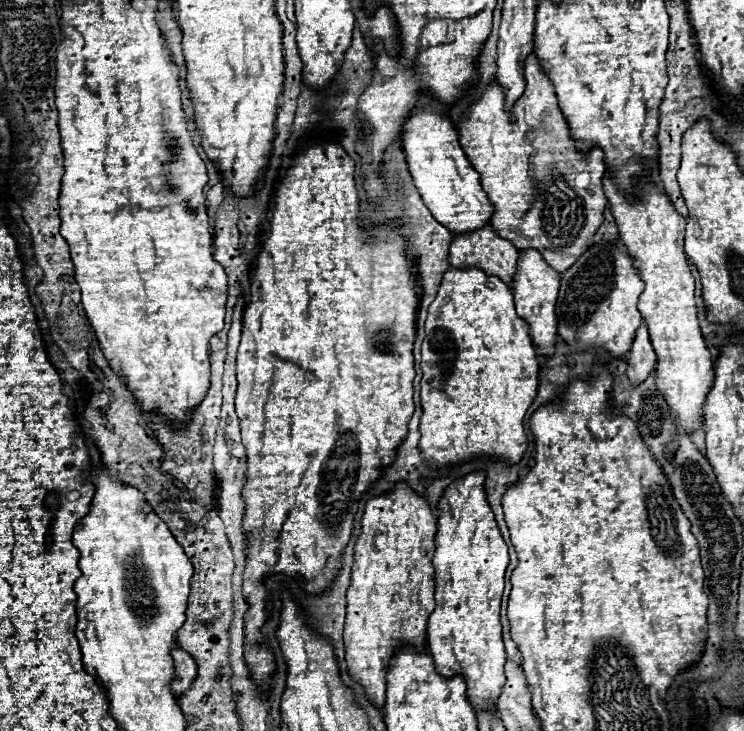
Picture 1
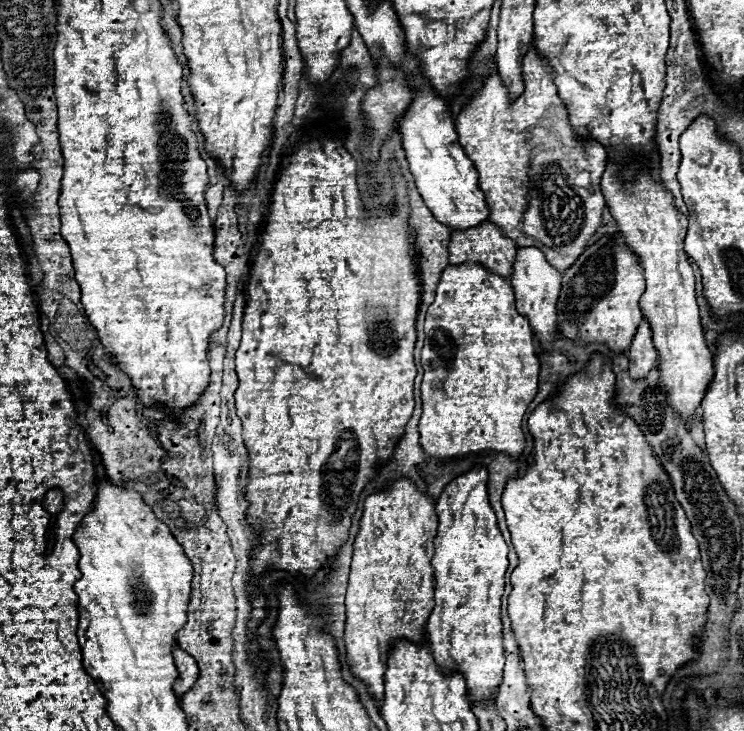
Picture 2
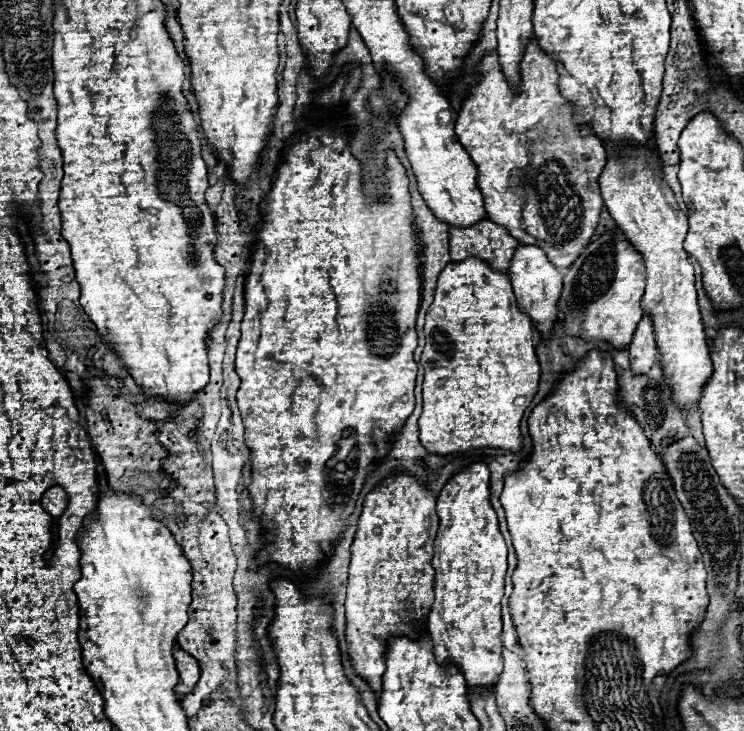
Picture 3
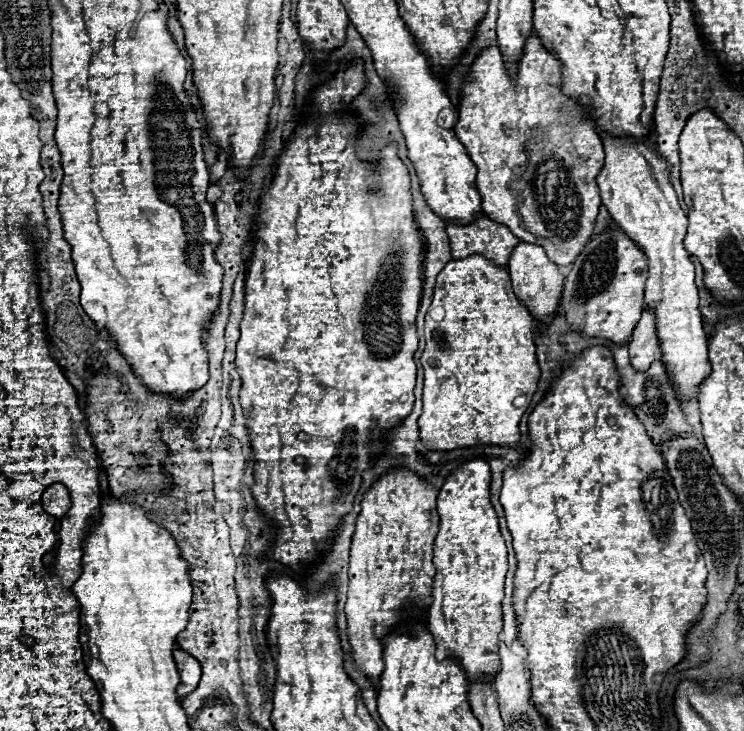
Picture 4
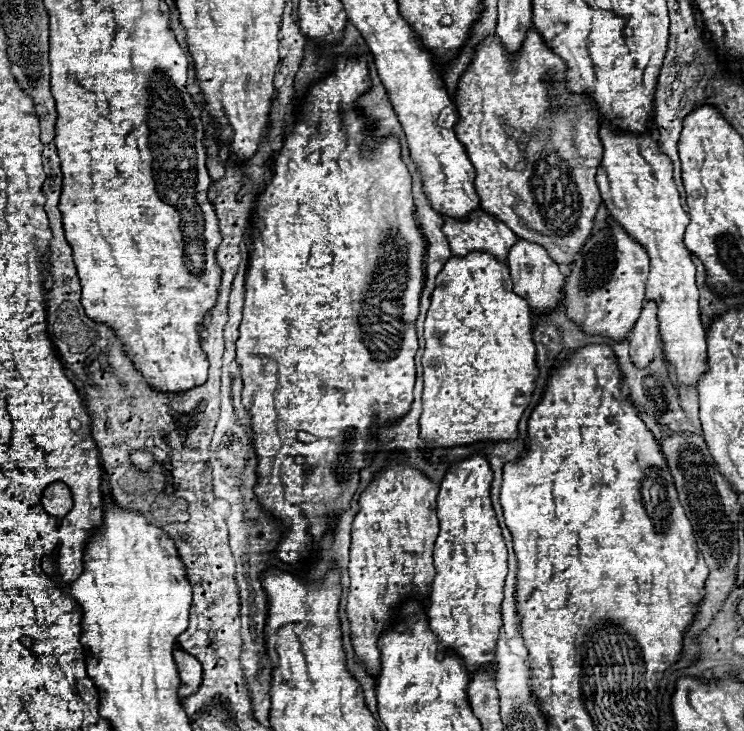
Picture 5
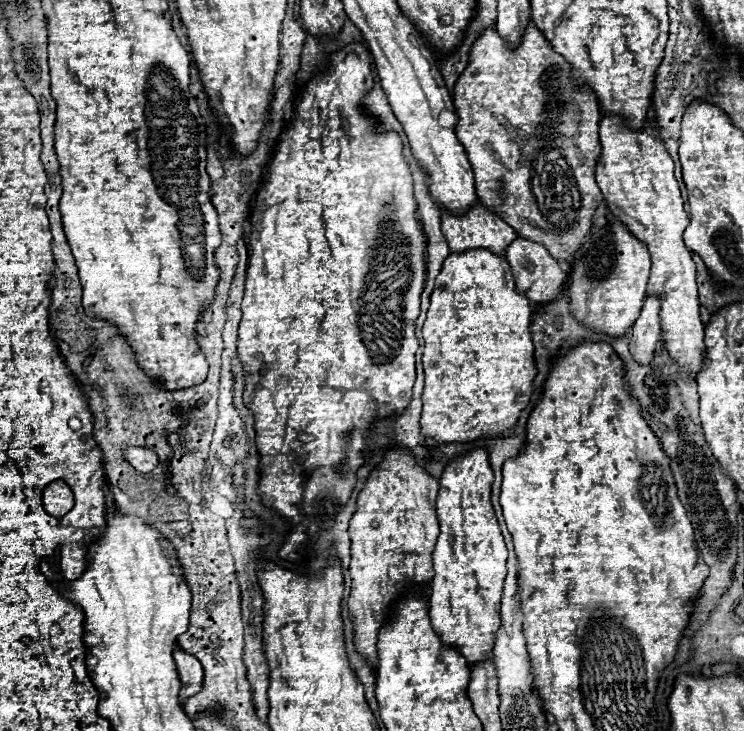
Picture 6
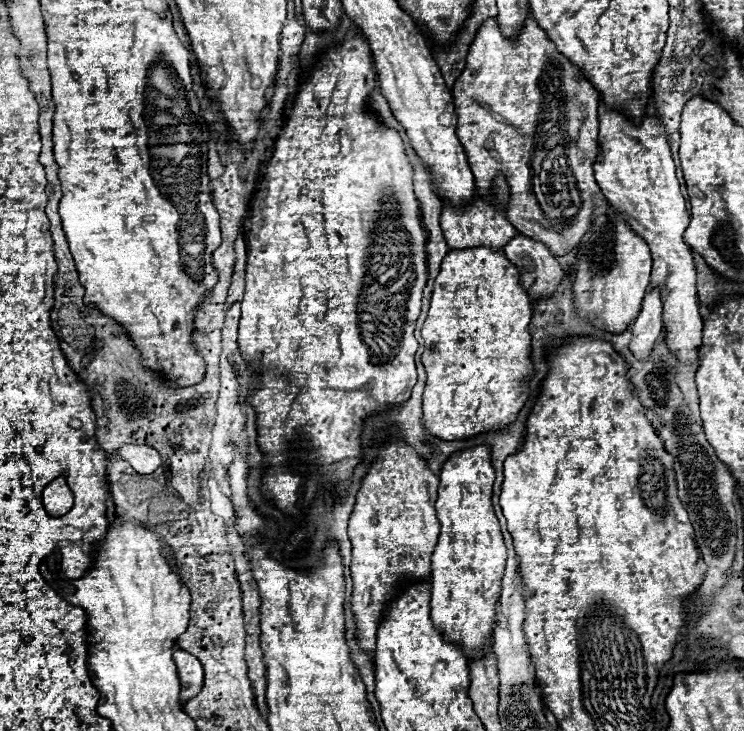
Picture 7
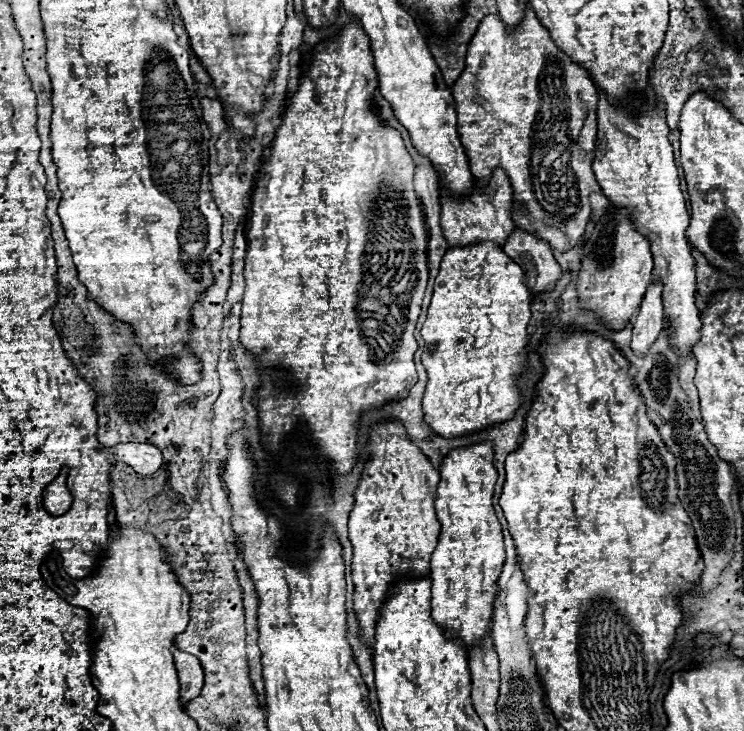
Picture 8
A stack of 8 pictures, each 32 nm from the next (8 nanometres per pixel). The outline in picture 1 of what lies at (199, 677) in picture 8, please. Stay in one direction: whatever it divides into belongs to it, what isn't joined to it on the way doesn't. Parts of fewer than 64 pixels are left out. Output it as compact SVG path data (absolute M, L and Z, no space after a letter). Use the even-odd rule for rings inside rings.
M176 648L172 650L172 658L174 658L174 670L176 670L176 676L174 676L174 682L170 682L170 688L180 694L184 690L190 688L194 676L196 676L196 662L192 660L190 654L186 654L184 650Z

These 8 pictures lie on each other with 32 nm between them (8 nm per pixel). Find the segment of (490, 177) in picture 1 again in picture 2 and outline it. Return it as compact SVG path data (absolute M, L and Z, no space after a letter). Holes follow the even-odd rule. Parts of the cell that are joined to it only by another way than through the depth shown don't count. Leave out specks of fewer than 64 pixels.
M530 48L524 56L522 68L526 88L520 98L510 104L506 86L502 84L500 76L496 72L490 74L482 90L466 104L466 108L458 116L456 132L460 136L464 152L474 162L480 174L480 188L484 190L490 206L488 222L498 226L502 234L506 234L506 238L512 238L516 242L516 246L538 246L546 254L546 260L556 270L564 272L576 262L578 254L586 250L590 238L602 222L602 210L606 206L606 200L600 190L600 178L606 170L606 150L598 142L582 142L574 134L568 122L566 108L558 98L552 72L534 48ZM582 172L590 174L590 186L586 188L576 186L576 178Z

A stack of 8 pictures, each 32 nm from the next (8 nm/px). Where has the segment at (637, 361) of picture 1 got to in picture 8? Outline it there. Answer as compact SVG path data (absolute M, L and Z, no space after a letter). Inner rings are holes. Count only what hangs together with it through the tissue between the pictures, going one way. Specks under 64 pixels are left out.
M650 284L644 300L640 304L640 314L634 320L630 348L634 354L646 354L658 334L664 328L664 308L662 308L662 284Z

